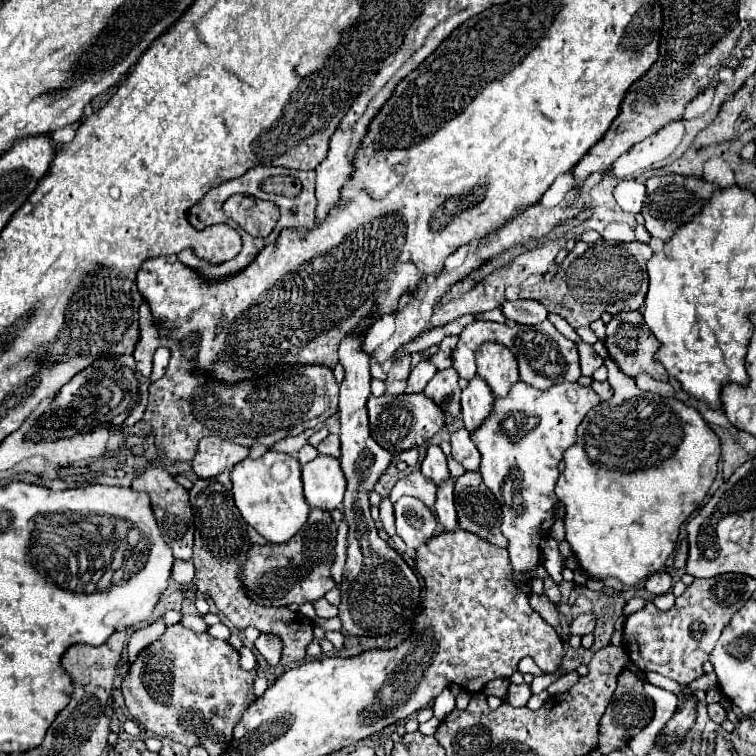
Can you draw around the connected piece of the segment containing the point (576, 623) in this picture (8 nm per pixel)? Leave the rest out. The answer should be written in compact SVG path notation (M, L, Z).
M582 614L582 616L578 616L578 618L572 620L572 624L570 624L570 634L572 634L572 636L574 636L574 634L578 634L578 636L592 634L594 622L596 622L596 620L594 620L592 614Z

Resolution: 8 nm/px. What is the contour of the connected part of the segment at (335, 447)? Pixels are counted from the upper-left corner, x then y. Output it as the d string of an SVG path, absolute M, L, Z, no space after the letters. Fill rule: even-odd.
M330 434L326 440L322 440L318 444L318 452L326 454L326 456L340 458L340 440L338 440L338 434Z

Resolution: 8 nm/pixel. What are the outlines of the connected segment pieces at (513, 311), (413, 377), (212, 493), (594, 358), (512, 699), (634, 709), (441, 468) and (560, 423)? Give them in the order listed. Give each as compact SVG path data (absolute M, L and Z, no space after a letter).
M506 300L500 310L504 312L504 316L508 320L514 320L518 324L526 324L526 326L536 326L536 324L542 324L548 316L548 310L536 302L536 300L516 300L516 302L510 302Z
M428 360L420 362L420 364L410 372L406 392L410 392L410 394L414 394L414 392L424 392L426 384L432 380L434 374L436 374L436 368L434 368Z
M222 472L220 476L198 480L190 490L190 504L196 520L196 536L194 536L194 556L192 562L196 566L196 576L192 580L194 588L210 598L216 608L232 622L234 628L244 630L248 626L258 628L262 634L274 634L282 640L282 664L298 664L306 658L306 646L314 640L312 620L292 612L288 608L272 608L254 602L246 590L242 590L240 568L246 560L246 554L252 546L246 528L248 524L240 516L234 498L232 498L232 482L230 472Z
M586 342L578 344L578 352L580 352L580 364L582 364L582 374L584 376L592 376L594 370L598 370L604 364L604 360Z
M510 684L506 702L510 706L526 706L526 702L528 702L530 696L532 696L532 692L530 692L530 686L528 684L518 684L518 686L516 684Z
M622 670L620 676L618 676L618 688L614 692L610 706L608 706L608 712L604 712L604 716L602 716L598 750L602 754L610 754L612 750L626 748L628 740L634 738L642 728L646 728L650 724L652 716L654 716L654 702L644 694L642 682L638 680L638 676L634 672Z
M430 446L428 448L428 454L422 462L422 474L426 478L430 478L436 486L440 486L442 482L446 482L446 478L450 478L450 472L448 472L448 464L446 464L446 456L444 452L438 448L438 446Z
M518 382L512 386L506 398L494 400L494 410L486 418L486 422L472 432L472 440L476 442L482 464L480 474L484 484L492 490L492 494L502 504L502 534L508 538L508 554L514 572L532 572L540 566L540 542L546 538L546 526L554 524L554 486L558 480L558 462L562 454L576 442L576 428L580 426L582 418L600 404L598 394L592 388L584 388L580 384L558 384L548 390L538 390L530 384Z

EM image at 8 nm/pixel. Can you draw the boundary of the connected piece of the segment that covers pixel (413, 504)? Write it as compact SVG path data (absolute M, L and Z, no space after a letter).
M402 496L394 504L396 534L406 542L408 550L418 550L436 534L436 518L426 504L414 496Z

